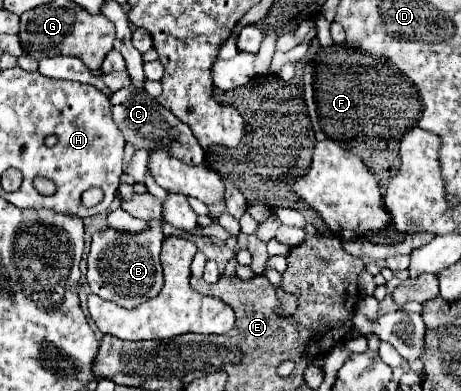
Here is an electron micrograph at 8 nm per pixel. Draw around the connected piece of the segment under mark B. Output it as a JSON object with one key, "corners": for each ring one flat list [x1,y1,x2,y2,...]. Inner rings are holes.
{"corners":[[150,222,150,228,140,234,114,232,112,228,100,230,92,236,92,248,88,254,88,284,90,290,102,300,112,300,122,308,136,308,162,290,164,274,160,266,162,246,160,222]]}

